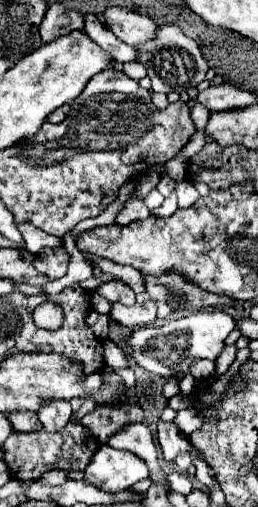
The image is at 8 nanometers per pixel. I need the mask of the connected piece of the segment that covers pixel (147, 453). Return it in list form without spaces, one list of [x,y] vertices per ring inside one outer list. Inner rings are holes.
[[[131,424],[131,426],[125,426],[125,430],[121,430],[119,434],[111,436],[109,446],[117,448],[117,450],[127,450],[135,456],[139,456],[147,468],[149,468],[149,478],[157,484],[161,484],[163,488],[169,488],[169,482],[167,482],[167,476],[161,472],[159,468],[159,462],[157,462],[157,448],[153,444],[153,436],[149,432],[149,428],[145,424]]]

